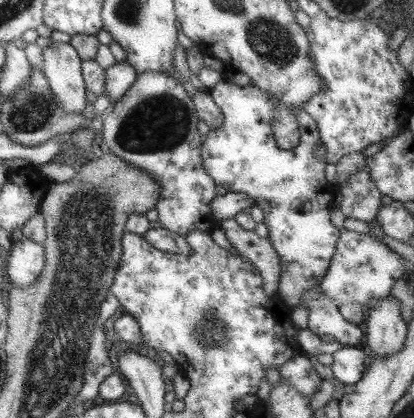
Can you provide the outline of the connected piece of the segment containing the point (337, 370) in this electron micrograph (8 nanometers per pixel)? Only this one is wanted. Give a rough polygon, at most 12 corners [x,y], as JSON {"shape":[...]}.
{"shape":[[340,346],[331,372],[346,386],[361,380],[369,358],[359,346]]}

